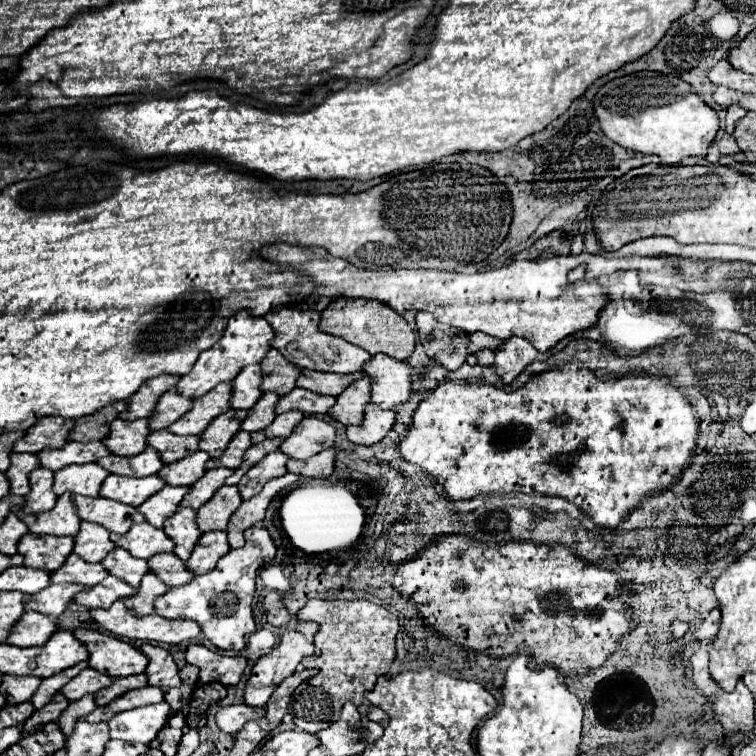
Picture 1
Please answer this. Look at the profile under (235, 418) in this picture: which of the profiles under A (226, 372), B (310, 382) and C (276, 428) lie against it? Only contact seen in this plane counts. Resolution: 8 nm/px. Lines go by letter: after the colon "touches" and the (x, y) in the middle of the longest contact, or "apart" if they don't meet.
A: apart
B: apart
C: apart

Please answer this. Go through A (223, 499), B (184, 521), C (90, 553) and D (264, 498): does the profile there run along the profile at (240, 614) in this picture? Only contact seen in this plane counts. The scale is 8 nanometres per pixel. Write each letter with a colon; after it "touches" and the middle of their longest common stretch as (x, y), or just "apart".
A: apart
B: apart
C: apart
D: touches (252, 526)

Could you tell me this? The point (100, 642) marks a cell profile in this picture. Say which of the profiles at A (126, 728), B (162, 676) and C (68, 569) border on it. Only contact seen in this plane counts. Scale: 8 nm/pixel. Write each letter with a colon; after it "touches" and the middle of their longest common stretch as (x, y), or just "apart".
A: apart
B: touches (146, 658)
C: apart

